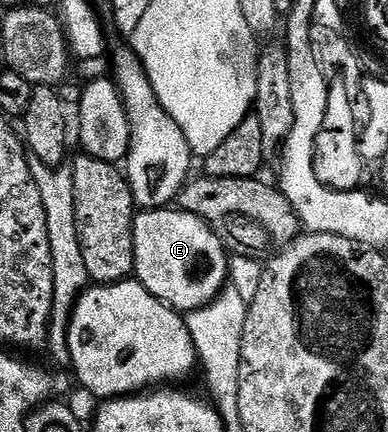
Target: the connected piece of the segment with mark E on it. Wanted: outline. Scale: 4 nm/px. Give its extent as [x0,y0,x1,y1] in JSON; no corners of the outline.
[135,207,231,311]

